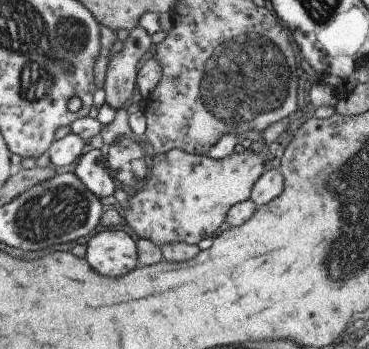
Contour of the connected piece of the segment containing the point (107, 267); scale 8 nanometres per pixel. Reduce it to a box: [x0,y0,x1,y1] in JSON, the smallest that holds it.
[87,230,137,277]

